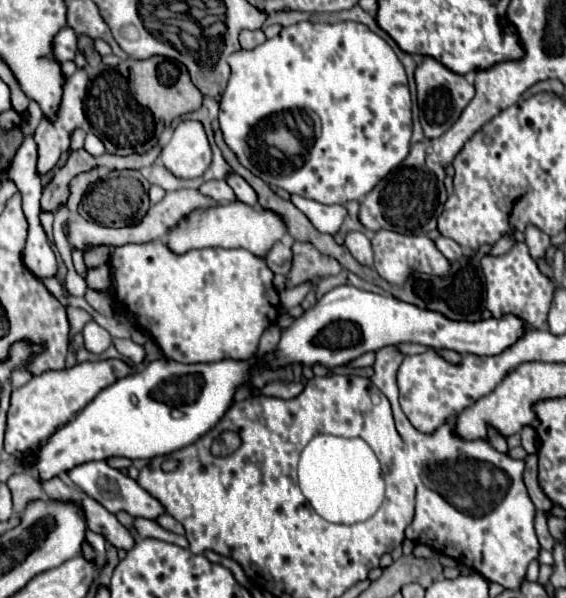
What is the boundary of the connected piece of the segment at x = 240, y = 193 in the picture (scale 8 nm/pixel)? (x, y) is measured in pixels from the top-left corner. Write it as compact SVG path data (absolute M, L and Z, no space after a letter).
M229 174L226 179L227 184L233 188L235 196L245 202L245 204L251 204L255 206L257 210L262 210L262 208L257 204L257 196L255 196L255 190L249 186L249 184L237 174Z

